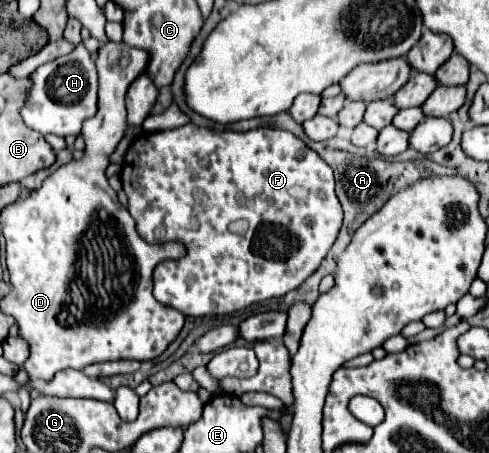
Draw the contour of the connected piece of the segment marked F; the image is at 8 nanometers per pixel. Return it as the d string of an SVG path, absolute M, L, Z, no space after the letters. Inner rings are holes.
M184 124L174 130L144 134L152 136L132 140L120 180L128 196L128 212L136 220L142 240L150 244L180 240L186 246L186 256L180 262L168 260L154 268L154 298L164 306L184 316L230 314L250 304L284 296L320 266L336 242L342 208L334 194L332 168L292 132L280 128L214 132L204 126ZM240 218L250 222L248 230L244 234L230 232L230 224Z

